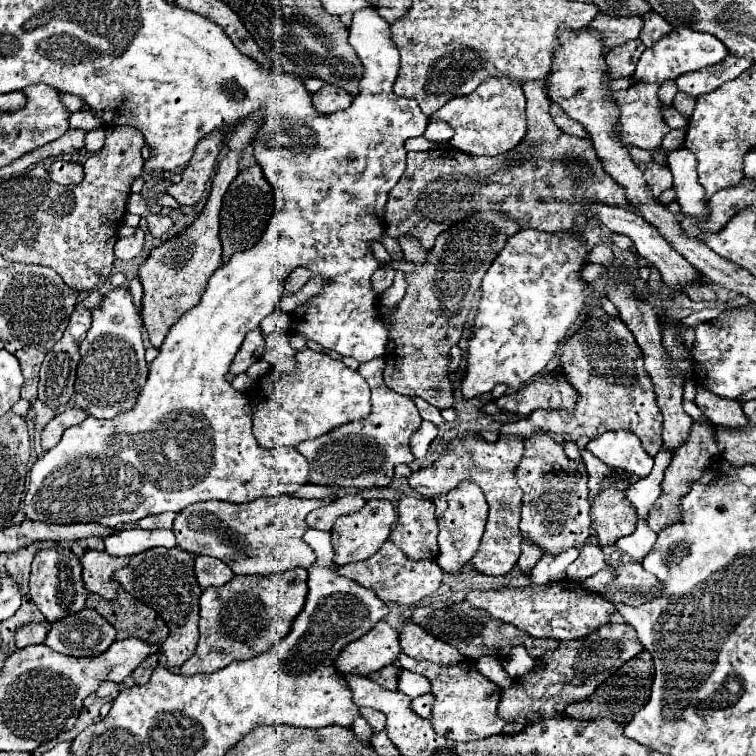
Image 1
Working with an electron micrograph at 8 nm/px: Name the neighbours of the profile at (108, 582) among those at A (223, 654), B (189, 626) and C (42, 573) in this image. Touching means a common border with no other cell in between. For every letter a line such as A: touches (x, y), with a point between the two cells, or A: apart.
A: apart
B: touches (117, 572)
C: touches (82, 577)

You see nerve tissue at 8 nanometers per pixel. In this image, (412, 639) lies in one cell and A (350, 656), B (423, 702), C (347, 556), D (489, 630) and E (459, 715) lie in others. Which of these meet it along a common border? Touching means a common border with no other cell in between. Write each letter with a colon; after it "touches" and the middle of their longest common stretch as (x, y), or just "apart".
A: touches (399, 641)
B: apart
C: apart
D: touches (437, 637)
E: touches (429, 660)

